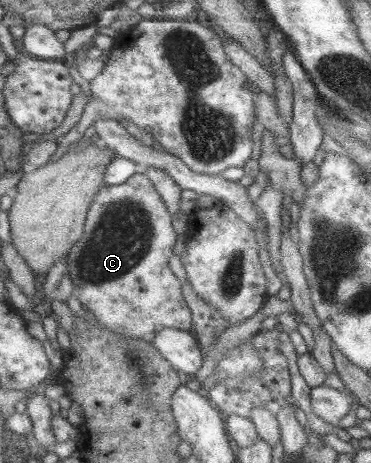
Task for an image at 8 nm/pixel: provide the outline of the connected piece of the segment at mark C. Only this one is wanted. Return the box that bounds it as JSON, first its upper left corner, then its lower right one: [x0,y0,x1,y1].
[64,171,191,342]

